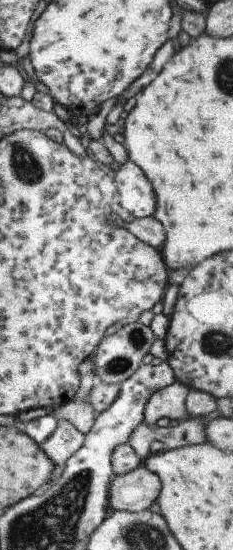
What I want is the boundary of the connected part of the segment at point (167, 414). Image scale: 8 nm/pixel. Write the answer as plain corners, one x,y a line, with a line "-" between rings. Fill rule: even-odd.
175,380
162,390
154,392
150,396
148,404
144,406
143,419
146,425
152,428
152,426
156,426
156,421
160,418
178,421
192,418
193,415
188,414
184,408
185,396
188,391
187,386

